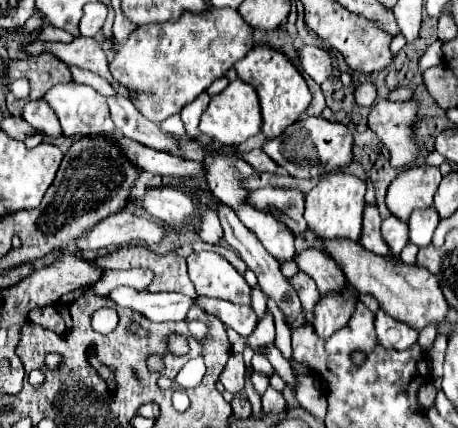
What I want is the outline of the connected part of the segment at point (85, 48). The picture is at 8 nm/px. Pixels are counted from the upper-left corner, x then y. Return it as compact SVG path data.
M78 38L78 40L72 40L70 44L32 42L24 50L28 54L40 54L40 50L50 50L54 56L58 56L68 66L80 66L80 68L86 68L90 72L98 72L98 76L102 76L104 80L110 80L122 96L130 98L130 92L126 92L126 88L122 88L118 82L114 82L114 78L108 70L108 58L106 58L104 50L100 48L100 44L94 38Z

